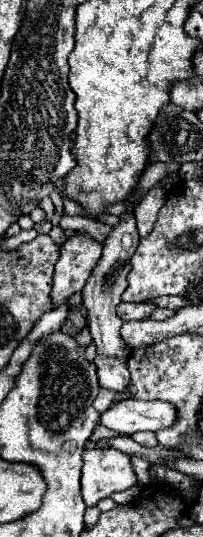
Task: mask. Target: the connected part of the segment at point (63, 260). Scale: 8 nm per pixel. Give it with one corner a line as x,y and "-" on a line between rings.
78,231
74,237
66,239
60,247
60,259
54,269
54,283
50,299
54,307
66,303
66,299
82,291
96,263
100,261
102,245
94,241
88,233

